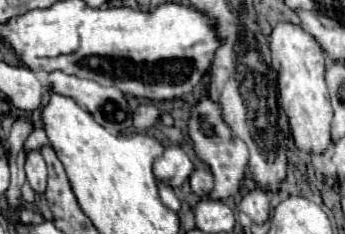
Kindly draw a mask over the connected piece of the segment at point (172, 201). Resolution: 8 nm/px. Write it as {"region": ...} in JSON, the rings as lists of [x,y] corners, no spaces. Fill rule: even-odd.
{"region":[[[158,179],[156,183],[158,183],[158,193],[160,193],[162,203],[164,203],[166,207],[178,211],[178,209],[180,209],[180,199],[176,197],[176,191],[174,191],[168,183],[164,183],[164,181],[160,181],[160,179]]]}

